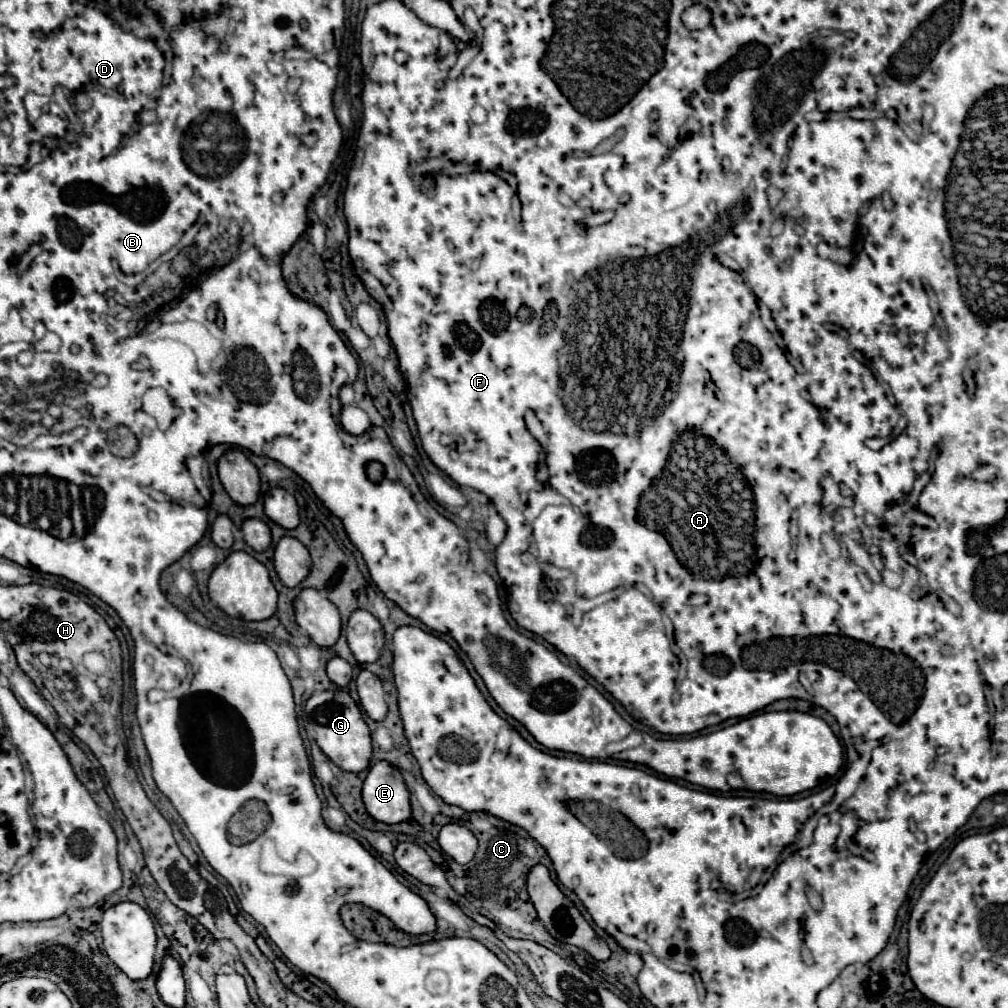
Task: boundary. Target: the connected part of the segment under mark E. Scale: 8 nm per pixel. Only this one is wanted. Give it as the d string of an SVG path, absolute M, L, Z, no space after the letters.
M375 762L363 782L363 804L383 824L399 824L411 816L409 792L401 772L389 762Z

